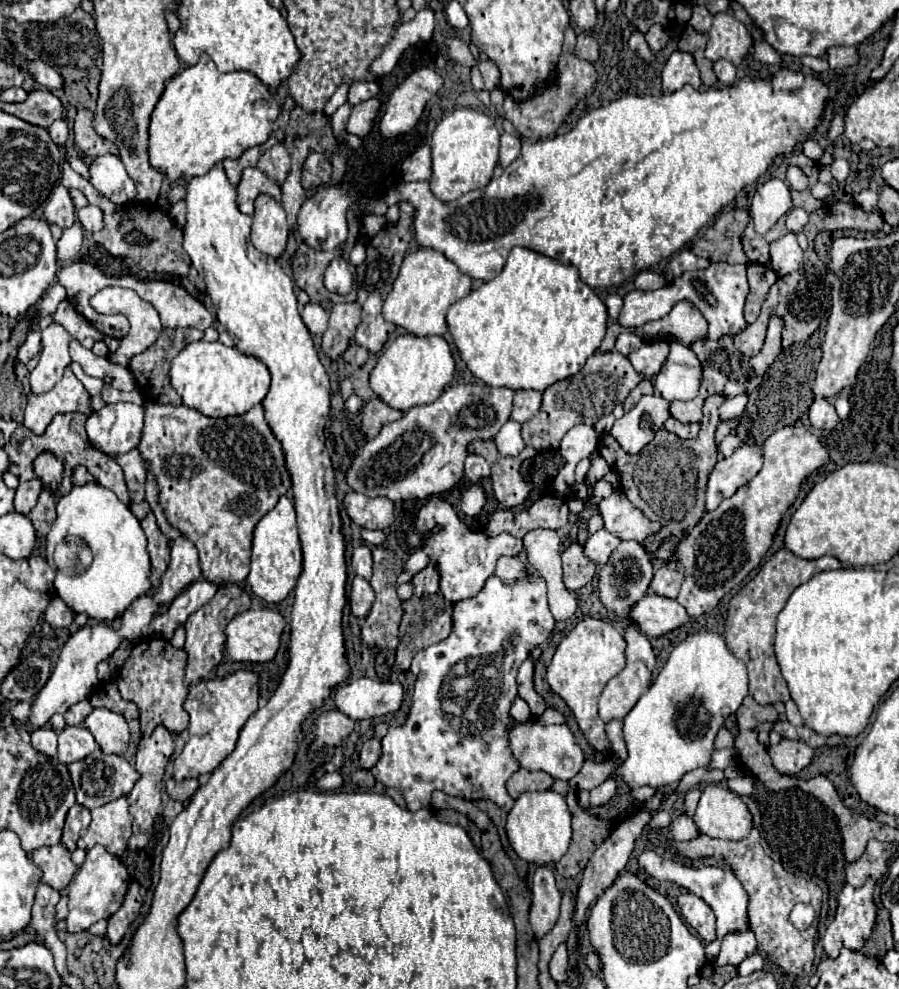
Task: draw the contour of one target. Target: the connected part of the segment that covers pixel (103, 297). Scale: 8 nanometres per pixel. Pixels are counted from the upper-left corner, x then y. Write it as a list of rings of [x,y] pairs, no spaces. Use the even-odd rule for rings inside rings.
[[[107,286],[107,288],[99,290],[99,292],[91,298],[91,306],[93,306],[93,308],[99,308],[99,310],[95,310],[95,312],[99,312],[99,314],[105,314],[105,312],[123,312],[123,314],[129,318],[129,322],[131,322],[129,334],[127,334],[125,338],[121,338],[121,342],[119,342],[119,350],[113,352],[113,354],[109,354],[109,360],[111,360],[113,364],[121,364],[123,368],[129,368],[131,358],[133,358],[135,354],[145,352],[145,350],[157,340],[157,336],[161,334],[161,322],[159,322],[159,316],[157,316],[157,312],[155,312],[155,308],[151,308],[151,304],[143,302],[143,300],[141,300],[135,292],[131,292],[131,290],[123,290],[123,288],[117,288],[117,286]]]

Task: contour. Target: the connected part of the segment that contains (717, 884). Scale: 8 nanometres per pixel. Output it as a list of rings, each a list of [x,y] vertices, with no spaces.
[[[645,850],[639,856],[639,866],[651,874],[657,880],[665,880],[665,882],[673,882],[681,888],[685,888],[691,894],[697,894],[699,898],[703,898],[711,910],[717,916],[717,940],[705,945],[705,953],[708,960],[715,960],[720,952],[721,938],[729,932],[735,930],[747,930],[747,892],[743,890],[741,882],[737,880],[737,876],[733,874],[733,870],[729,868],[719,868],[719,866],[703,866],[703,868],[693,868],[693,866],[685,866],[677,860],[669,860],[659,856],[655,850]]]

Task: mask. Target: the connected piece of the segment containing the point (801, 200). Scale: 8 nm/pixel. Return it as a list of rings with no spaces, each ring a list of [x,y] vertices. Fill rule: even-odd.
[[[803,190],[803,192],[793,192],[793,206],[795,208],[803,208],[807,212],[813,212],[813,210],[819,210],[823,206],[821,200],[813,198],[811,196],[811,190]]]

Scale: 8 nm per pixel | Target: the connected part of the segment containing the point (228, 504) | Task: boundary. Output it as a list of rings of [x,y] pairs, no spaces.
[[[149,402],[145,404],[145,426],[143,426],[143,436],[139,442],[139,452],[143,462],[149,466],[149,472],[153,474],[157,486],[159,486],[159,504],[163,508],[163,514],[167,518],[167,522],[177,528],[187,540],[191,540],[197,550],[199,550],[199,560],[201,560],[201,570],[203,570],[203,578],[215,582],[215,584],[239,584],[247,578],[250,568],[251,546],[253,546],[253,530],[257,526],[257,522],[271,510],[275,508],[277,500],[287,494],[291,490],[291,476],[285,464],[285,454],[283,454],[283,446],[281,442],[275,438],[275,434],[271,432],[267,420],[265,420],[265,410],[261,404],[253,406],[247,414],[243,416],[229,416],[229,418],[209,418],[205,414],[201,414],[195,408],[189,408],[185,404],[181,406],[171,406],[171,404],[159,404],[159,402]]]

